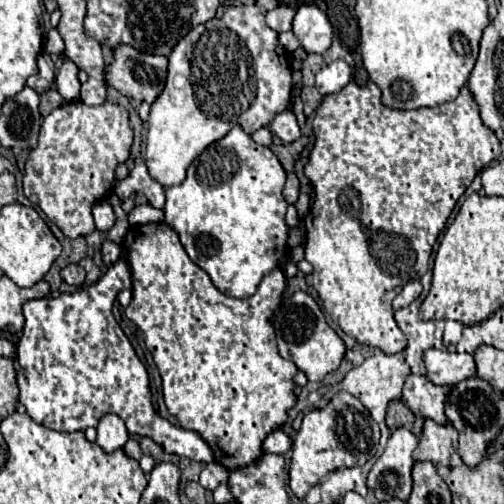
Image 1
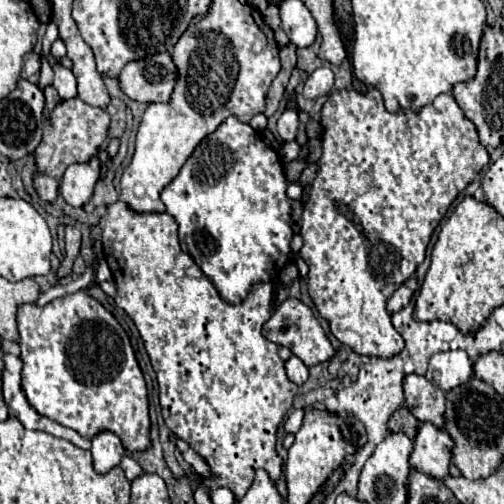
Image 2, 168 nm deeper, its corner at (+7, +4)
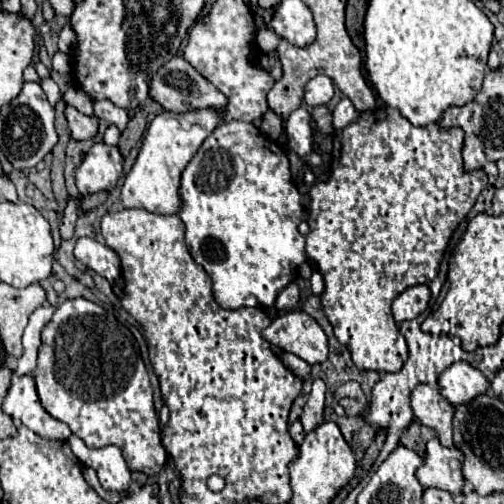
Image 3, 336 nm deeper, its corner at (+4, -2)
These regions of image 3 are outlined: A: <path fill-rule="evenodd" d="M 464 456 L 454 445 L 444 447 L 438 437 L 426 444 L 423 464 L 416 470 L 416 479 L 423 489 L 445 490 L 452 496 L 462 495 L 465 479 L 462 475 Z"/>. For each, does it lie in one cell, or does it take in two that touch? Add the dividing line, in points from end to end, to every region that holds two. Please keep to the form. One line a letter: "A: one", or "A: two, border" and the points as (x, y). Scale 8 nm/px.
A: one

